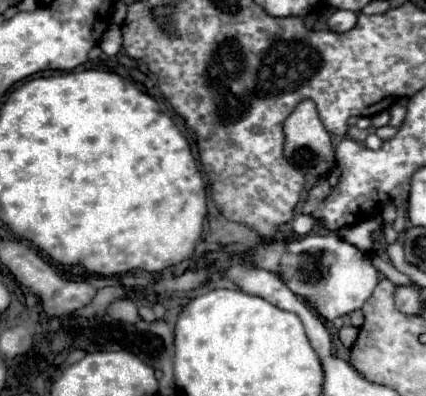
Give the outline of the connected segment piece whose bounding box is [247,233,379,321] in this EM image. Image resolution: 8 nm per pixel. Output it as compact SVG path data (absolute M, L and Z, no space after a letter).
M311 233L295 241L261 241L253 251L253 259L247 259L247 263L281 273L285 277L285 285L295 295L307 299L313 309L329 321L361 309L379 283L379 271L373 267L371 257L337 237L337 233Z

